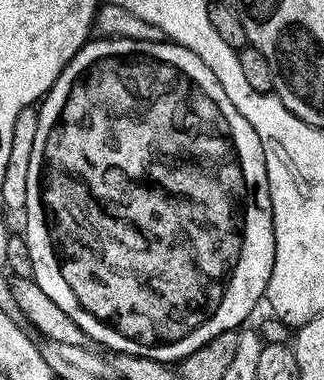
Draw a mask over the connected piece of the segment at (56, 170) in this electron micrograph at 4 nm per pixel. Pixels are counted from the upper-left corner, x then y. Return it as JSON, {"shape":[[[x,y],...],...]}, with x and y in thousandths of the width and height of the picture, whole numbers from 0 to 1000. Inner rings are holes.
{"shape":[[[321,97],[312,103],[278,103],[265,111],[241,142],[198,176],[194,192],[173,208],[164,229],[148,237],[123,266],[117,287],[117,321],[111,324],[111,368],[99,376],[99,418],[86,426],[86,534],[80,537],[80,666],[93,674],[93,708],[99,732],[120,750],[173,805],[210,829],[213,839],[231,845],[250,871],[265,874],[293,911],[318,908],[327,924],[343,929],[392,929],[407,937],[444,937],[463,947],[509,955],[559,955],[574,939],[593,934],[611,916],[630,913],[648,895],[667,889],[682,874],[707,866],[731,868],[756,858],[772,834],[772,821],[793,808],[821,779],[827,734],[840,724],[840,692],[846,689],[846,558],[840,555],[840,524],[827,492],[827,450],[821,447],[821,387],[809,379],[802,355],[716,282],[704,250],[691,250],[691,229],[667,218],[667,197],[630,176],[630,155],[617,145],[593,145],[593,134],[571,129],[565,118],[540,118],[522,105],[485,108],[481,113],[444,113],[407,103],[370,103],[367,97]]]}

